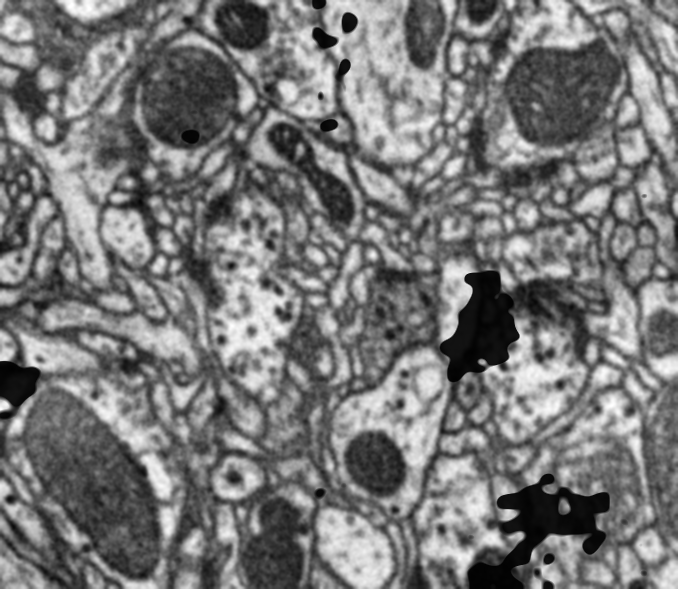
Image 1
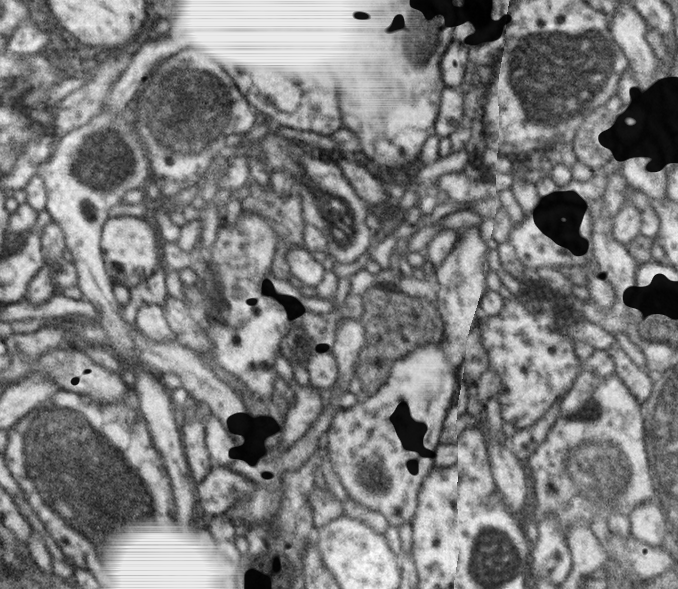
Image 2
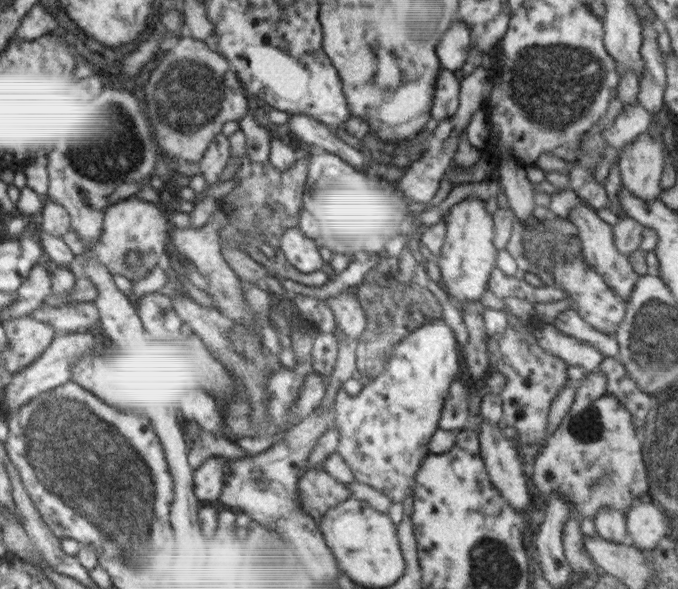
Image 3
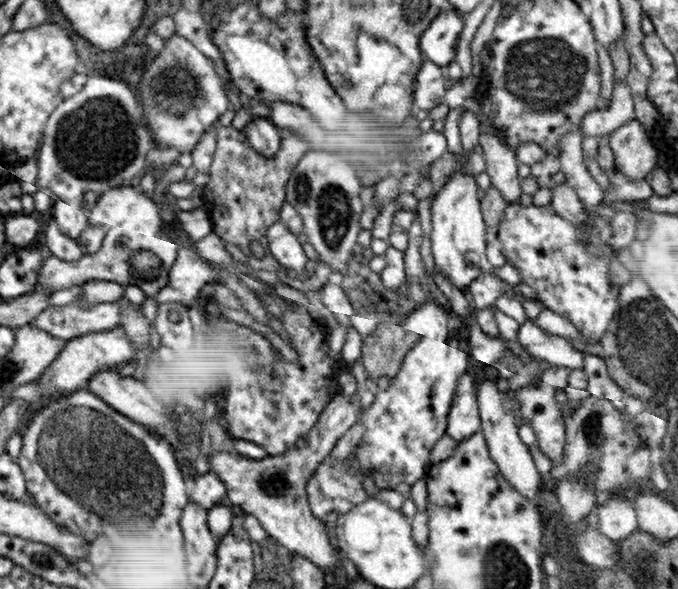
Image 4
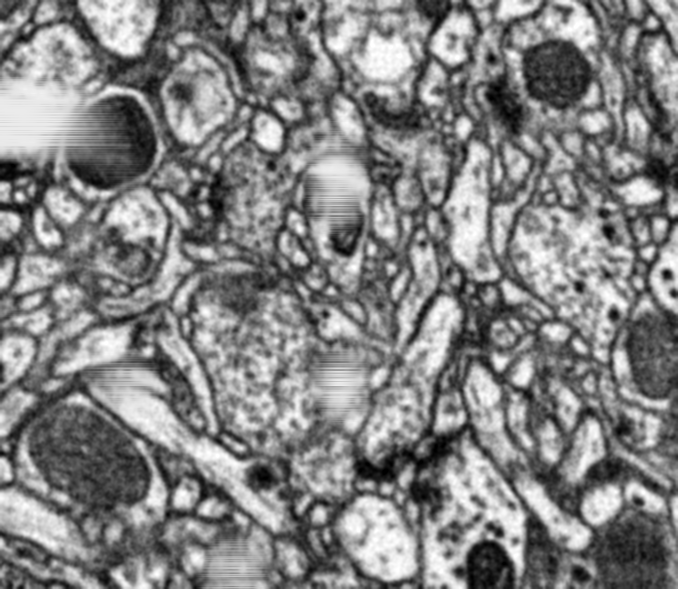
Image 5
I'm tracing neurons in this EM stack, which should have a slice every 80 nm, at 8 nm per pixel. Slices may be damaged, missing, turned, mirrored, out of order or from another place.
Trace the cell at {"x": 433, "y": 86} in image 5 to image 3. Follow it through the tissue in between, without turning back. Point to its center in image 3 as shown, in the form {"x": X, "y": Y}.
{"x": 446, "y": 101}

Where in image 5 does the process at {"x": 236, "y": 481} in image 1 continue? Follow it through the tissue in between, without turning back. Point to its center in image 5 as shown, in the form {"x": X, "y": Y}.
{"x": 186, "y": 494}

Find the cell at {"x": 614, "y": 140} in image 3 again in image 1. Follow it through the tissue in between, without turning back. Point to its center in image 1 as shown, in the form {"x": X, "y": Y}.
{"x": 634, "y": 149}

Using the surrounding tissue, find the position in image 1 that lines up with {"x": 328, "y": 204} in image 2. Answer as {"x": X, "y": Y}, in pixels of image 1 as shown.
{"x": 329, "y": 191}

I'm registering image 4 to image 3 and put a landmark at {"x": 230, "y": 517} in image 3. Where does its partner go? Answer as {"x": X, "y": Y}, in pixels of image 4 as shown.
{"x": 241, "y": 522}

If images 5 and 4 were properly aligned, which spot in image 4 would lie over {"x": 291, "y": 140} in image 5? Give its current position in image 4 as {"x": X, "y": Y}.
{"x": 280, "y": 135}

